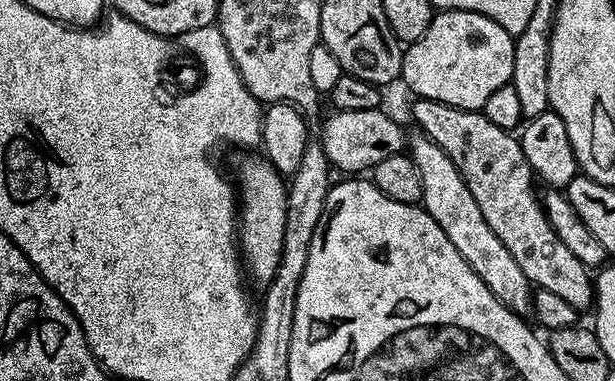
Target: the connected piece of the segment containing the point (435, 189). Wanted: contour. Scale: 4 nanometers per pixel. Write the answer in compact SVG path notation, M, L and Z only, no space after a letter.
M417 132L417 135L410 137L407 142L408 149L411 151L411 157L415 168L419 168L419 176L423 176L423 196L421 202L423 208L447 232L447 240L455 244L459 256L471 264L475 276L479 276L482 287L494 294L506 308L511 312L522 316L529 316L534 313L534 287L529 278L519 268L515 261L515 256L507 252L503 240L491 232L491 224L483 220L483 212L479 212L479 204L475 204L475 196L471 196L471 188L463 180L459 168L424 133Z

